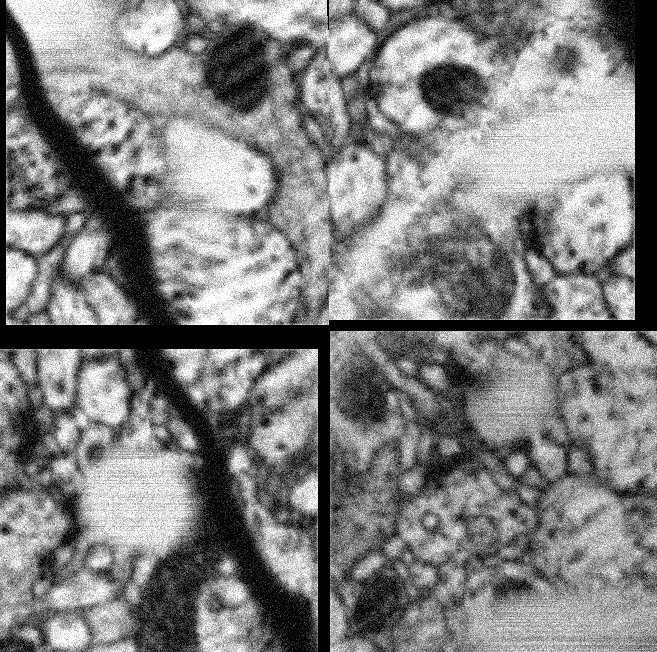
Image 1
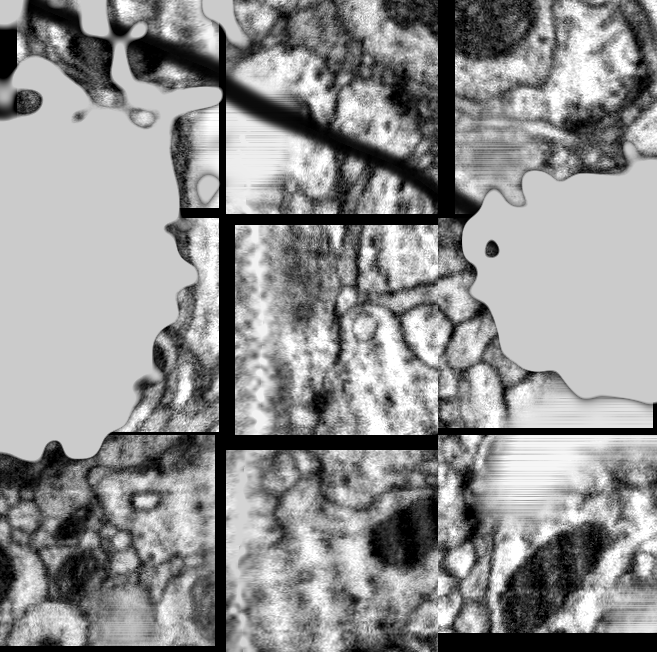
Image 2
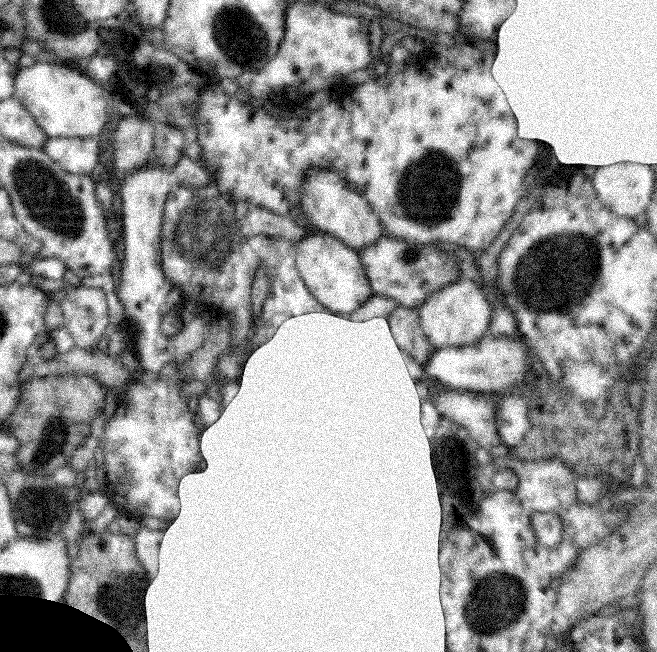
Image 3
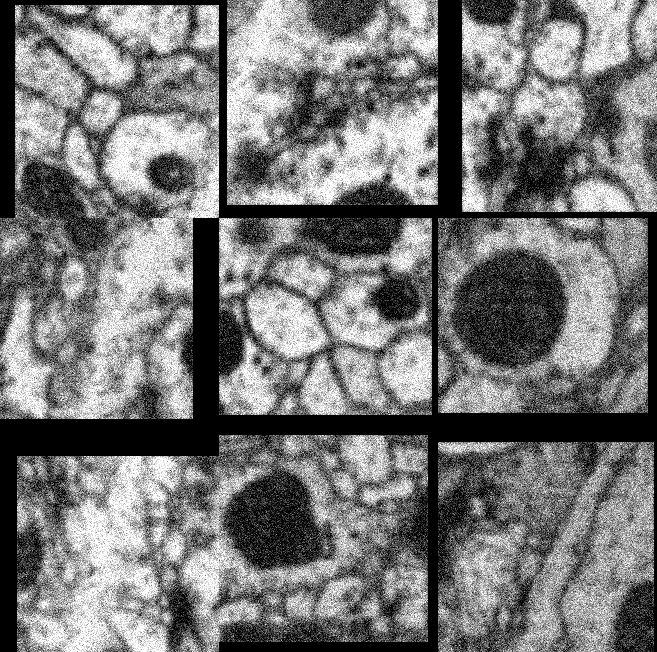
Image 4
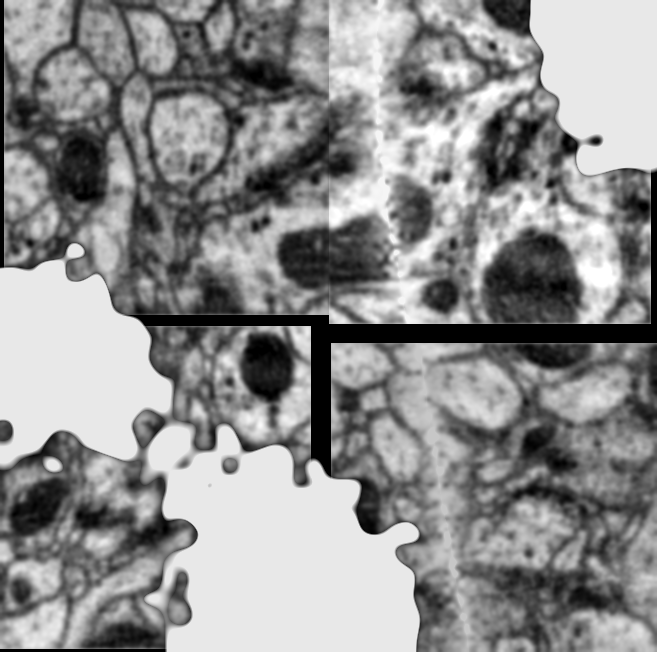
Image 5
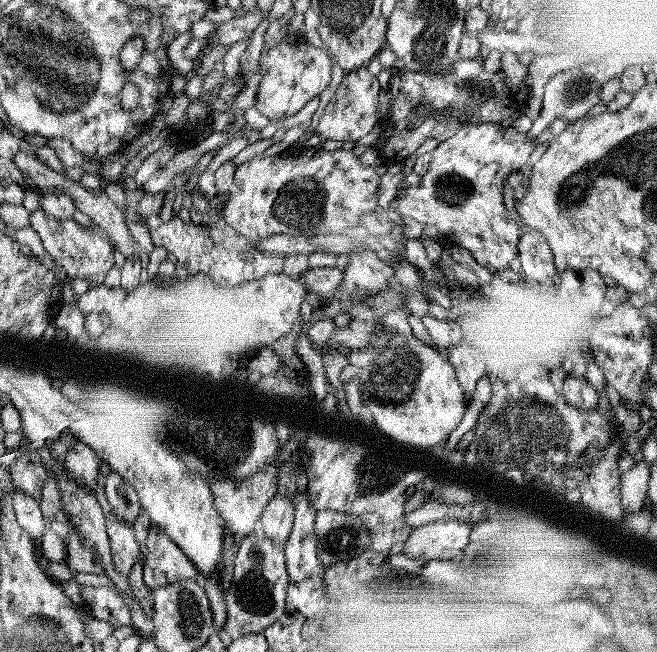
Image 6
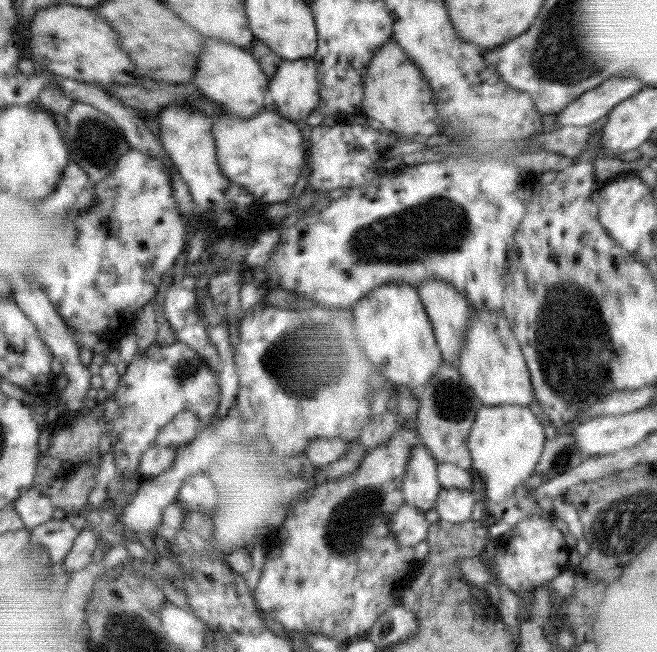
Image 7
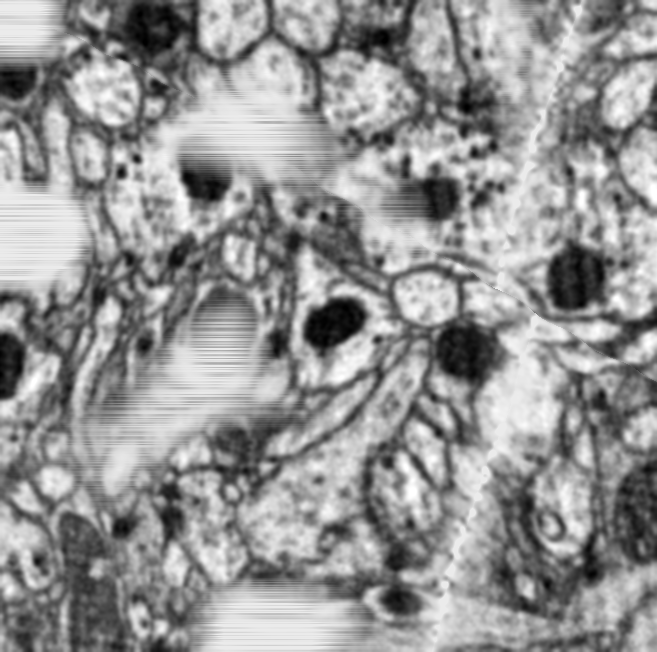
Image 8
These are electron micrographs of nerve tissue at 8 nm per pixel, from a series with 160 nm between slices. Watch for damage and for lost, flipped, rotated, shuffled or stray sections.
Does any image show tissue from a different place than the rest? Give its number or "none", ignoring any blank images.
6

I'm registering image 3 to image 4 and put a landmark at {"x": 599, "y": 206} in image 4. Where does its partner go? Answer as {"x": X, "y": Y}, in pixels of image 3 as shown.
{"x": 630, "y": 168}

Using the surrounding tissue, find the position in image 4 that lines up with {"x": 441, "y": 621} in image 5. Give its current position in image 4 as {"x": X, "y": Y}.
{"x": 374, "y": 607}

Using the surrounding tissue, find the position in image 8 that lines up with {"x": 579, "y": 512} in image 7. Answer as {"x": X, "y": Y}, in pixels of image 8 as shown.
{"x": 604, "y": 494}

